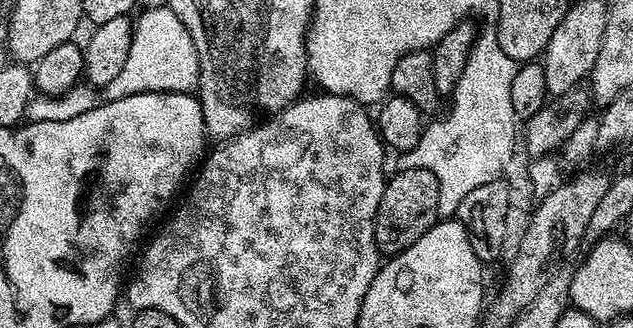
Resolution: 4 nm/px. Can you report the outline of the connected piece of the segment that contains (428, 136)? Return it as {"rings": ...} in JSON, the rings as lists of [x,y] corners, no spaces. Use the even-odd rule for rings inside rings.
{"rings":[[[496,30],[476,36],[463,77],[459,77],[451,99],[453,108],[442,119],[428,124],[419,145],[404,156],[405,167],[427,169],[439,183],[438,216],[456,216],[463,197],[479,185],[502,178],[505,166],[513,159],[513,146],[519,143],[519,120],[511,109],[511,81],[519,64],[499,49]],[[518,126],[518,129],[517,129]]]}

